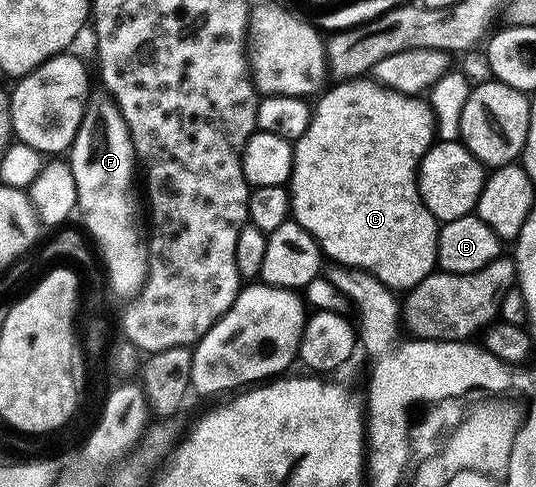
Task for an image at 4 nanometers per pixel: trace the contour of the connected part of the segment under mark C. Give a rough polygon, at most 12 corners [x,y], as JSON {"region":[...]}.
{"region":[[343,79],[293,145],[324,258],[410,291],[437,265],[418,96]]}

